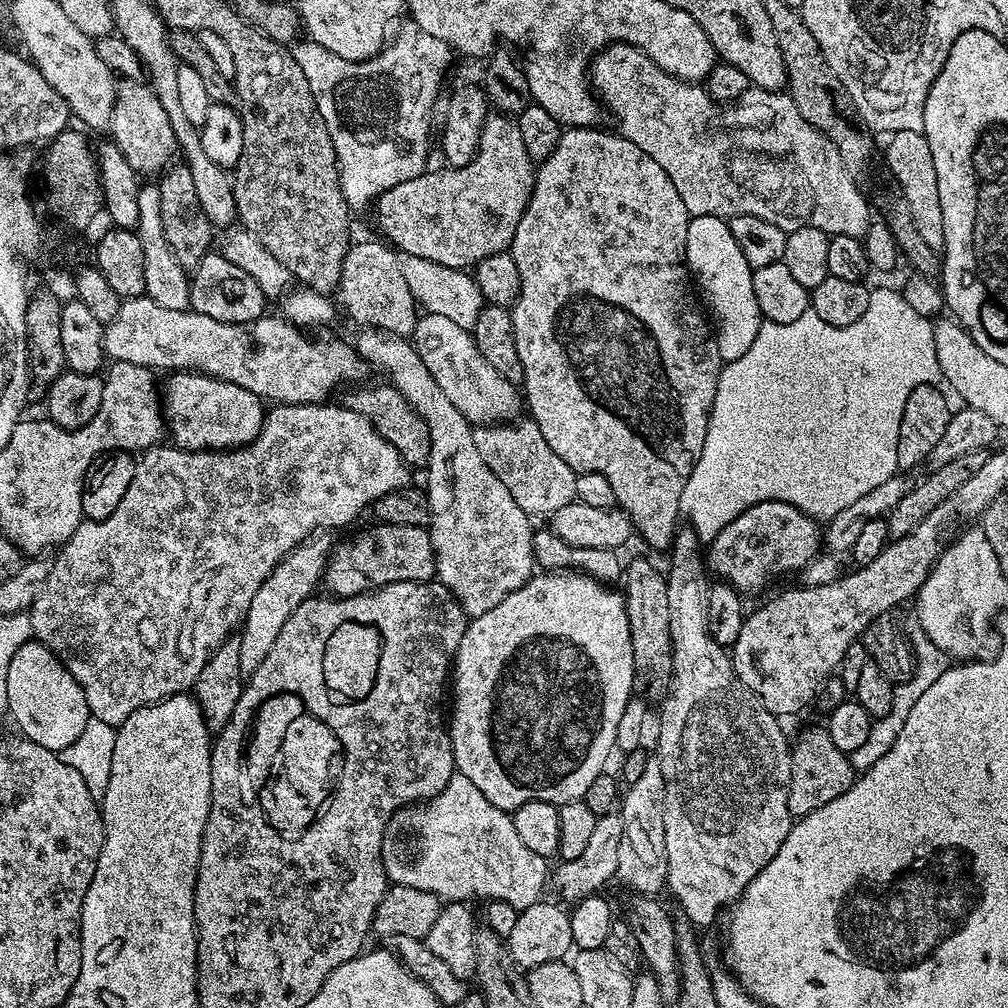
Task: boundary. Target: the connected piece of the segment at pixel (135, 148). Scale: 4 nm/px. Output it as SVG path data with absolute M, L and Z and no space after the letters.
M124 78L117 83L116 101L112 107L112 118L110 121L111 132L111 143L115 144L118 150L122 150L124 161L141 177L159 177L164 169L173 163L174 157L172 155L177 155L178 152L174 130L170 130L170 121L166 116L166 110L162 108L151 85L140 78Z

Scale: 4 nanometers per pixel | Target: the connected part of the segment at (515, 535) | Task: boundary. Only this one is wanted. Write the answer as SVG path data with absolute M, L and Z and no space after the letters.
M375 330L361 331L361 336L354 340L354 347L373 369L388 372L387 379L410 402L410 406L424 420L430 434L430 454L426 471L428 471L428 505L430 514L426 525L434 554L436 555L435 579L445 584L450 594L462 606L462 610L470 618L475 618L494 610L498 602L502 602L514 590L527 584L537 567L536 555L532 549L533 522L524 512L512 494L506 490L495 476L493 470L486 466L474 444L473 425L460 413L458 406L446 398L446 394L434 382L430 370L426 370L426 362L418 358L416 348L403 336L390 336L386 332Z

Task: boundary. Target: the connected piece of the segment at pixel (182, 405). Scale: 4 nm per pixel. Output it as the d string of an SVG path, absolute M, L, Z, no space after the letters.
M176 370L168 380L168 389L162 392L162 407L167 431L171 443L187 452L207 452L209 450L227 450L243 448L252 443L262 430L266 415L265 401L254 395L250 390L242 390L242 386L234 386L234 382L219 380L213 376L205 376L203 372Z

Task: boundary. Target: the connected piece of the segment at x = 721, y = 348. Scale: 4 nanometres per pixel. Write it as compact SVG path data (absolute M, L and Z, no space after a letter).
M719 216L691 217L686 230L684 258L688 271L694 277L698 288L698 283L700 283L699 291L702 293L706 308L706 303L708 303L707 311L714 325L714 335L721 361L742 358L742 354L750 350L754 338L758 338L762 317L758 298L754 298L754 282L752 281L754 270L746 262L746 254L742 254L742 246L734 242L734 234L730 234L727 219Z

